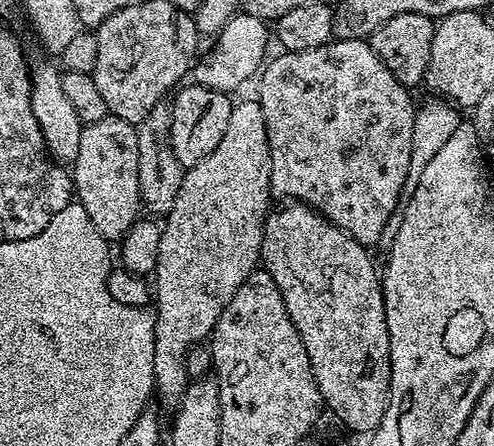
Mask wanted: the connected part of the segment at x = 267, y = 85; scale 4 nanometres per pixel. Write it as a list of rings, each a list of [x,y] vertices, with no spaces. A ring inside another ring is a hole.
[[[340,38],[331,40],[320,48],[312,48],[304,52],[282,52],[279,55],[279,58],[271,57],[265,63],[264,69],[257,79],[259,82],[258,94],[256,94],[256,100],[262,105],[264,112],[264,124],[268,128],[268,148],[272,164],[271,195],[275,199],[286,198],[282,200],[293,200],[310,206],[318,214],[325,216],[329,222],[336,224],[344,232],[348,232],[348,236],[355,238],[361,246],[373,247],[373,242],[381,240],[382,233],[385,232],[386,225],[389,224],[390,217],[394,214],[394,209],[396,209],[396,214],[404,198],[402,189],[404,180],[408,176],[408,164],[412,160],[412,128],[416,113],[415,103],[410,103],[411,91],[402,86],[400,80],[396,80],[396,76],[392,76],[392,72],[388,72],[384,60],[380,60],[380,56],[376,56],[369,41],[360,38]]]

